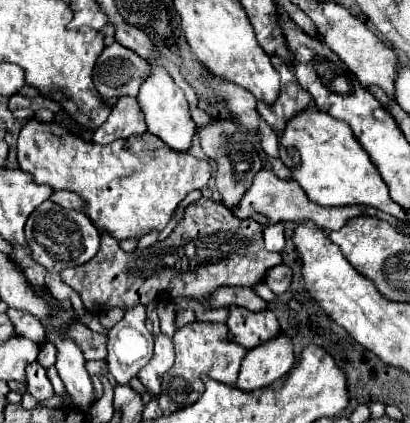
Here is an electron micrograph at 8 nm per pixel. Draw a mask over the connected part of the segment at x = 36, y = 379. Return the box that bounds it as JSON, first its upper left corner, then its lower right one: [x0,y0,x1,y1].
[27,363,53,401]

